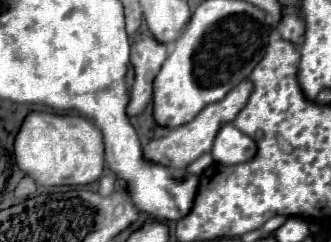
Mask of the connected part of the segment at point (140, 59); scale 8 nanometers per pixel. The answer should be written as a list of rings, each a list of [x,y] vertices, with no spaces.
[[[142,34],[134,40],[130,50],[130,62],[134,68],[134,84],[130,104],[126,108],[128,116],[138,116],[144,112],[152,100],[152,80],[160,72],[168,56],[168,46],[160,46],[152,36]]]

